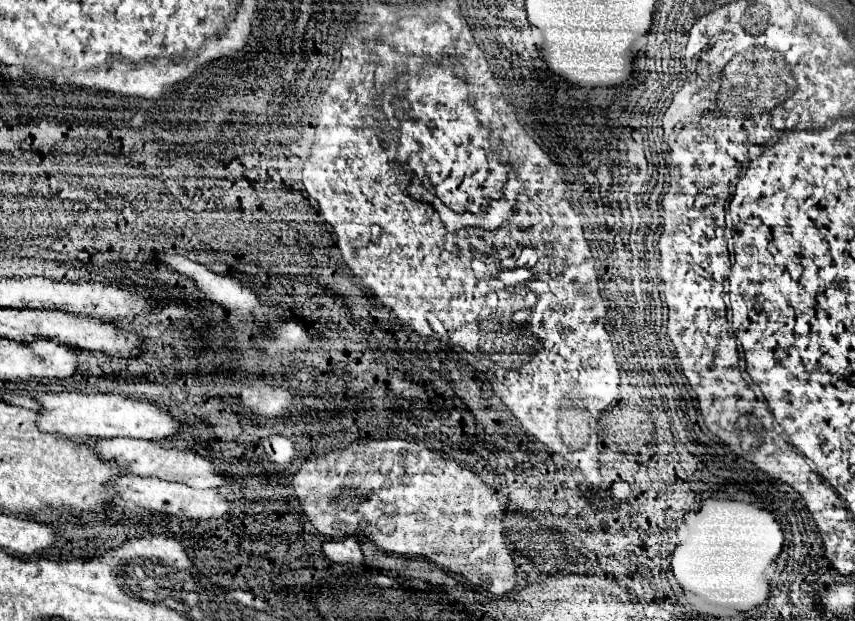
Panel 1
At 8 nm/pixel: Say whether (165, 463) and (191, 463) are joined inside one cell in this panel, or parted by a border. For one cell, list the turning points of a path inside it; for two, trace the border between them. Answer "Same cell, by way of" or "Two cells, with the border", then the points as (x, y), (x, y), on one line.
Same cell, by way of (178, 465)

